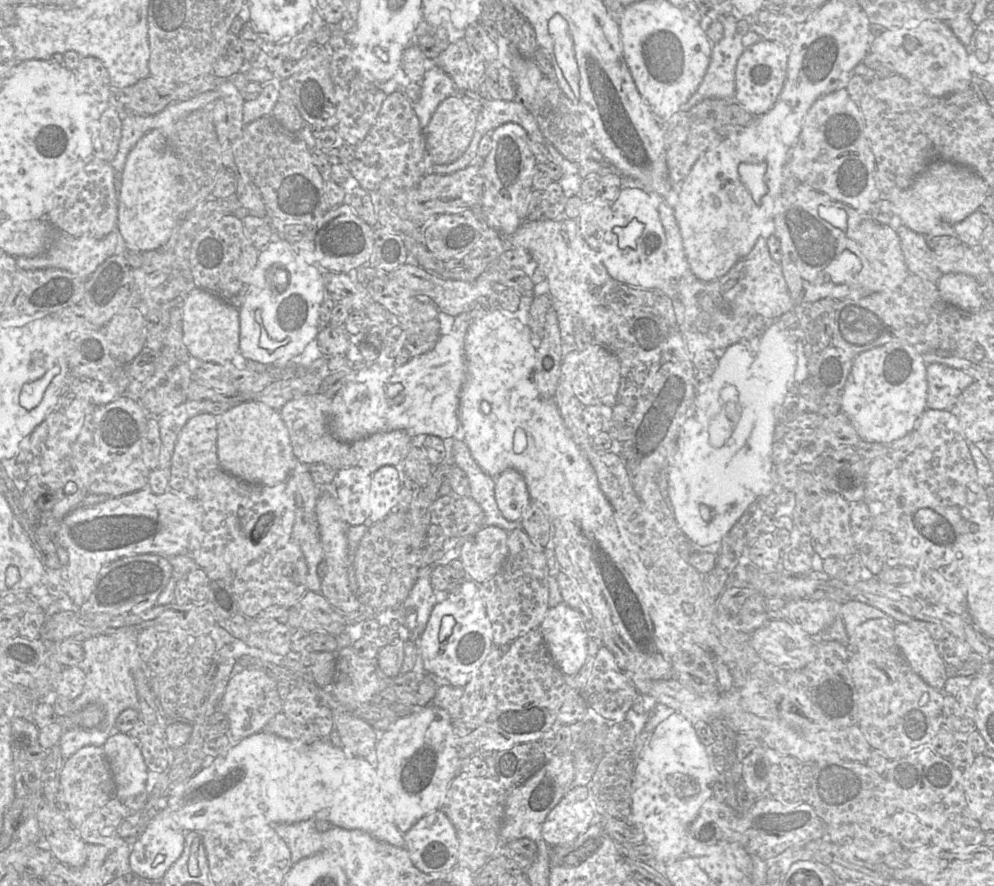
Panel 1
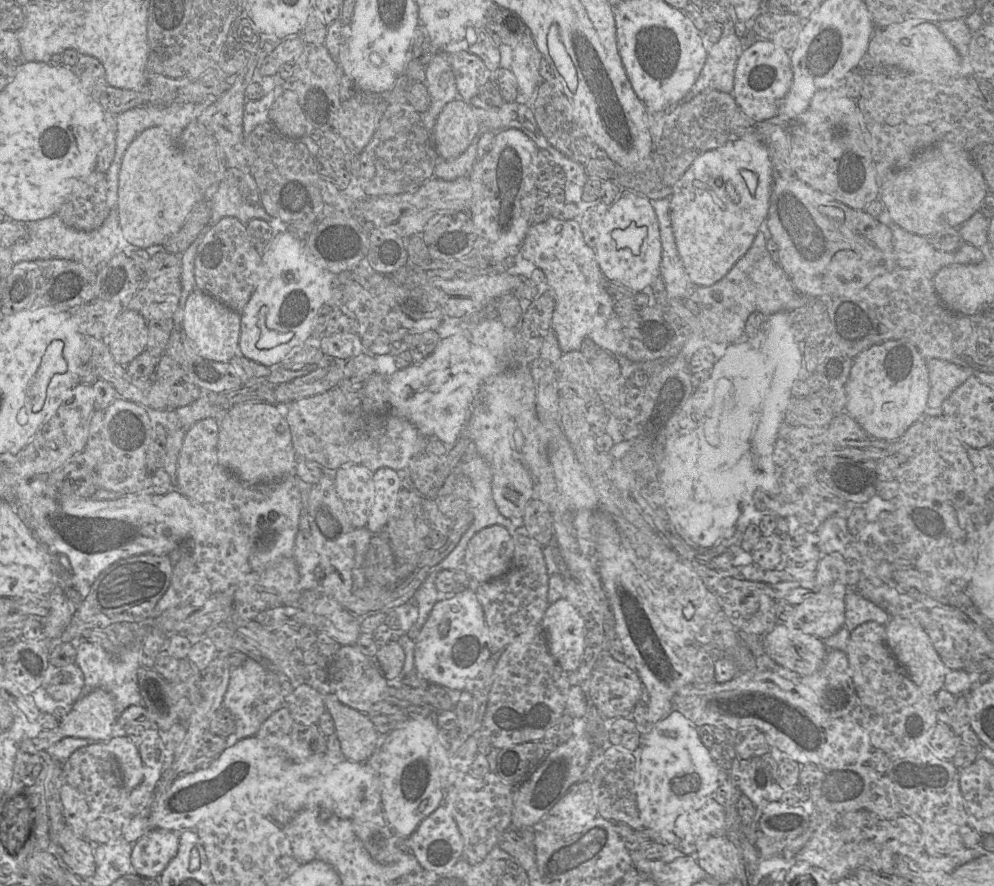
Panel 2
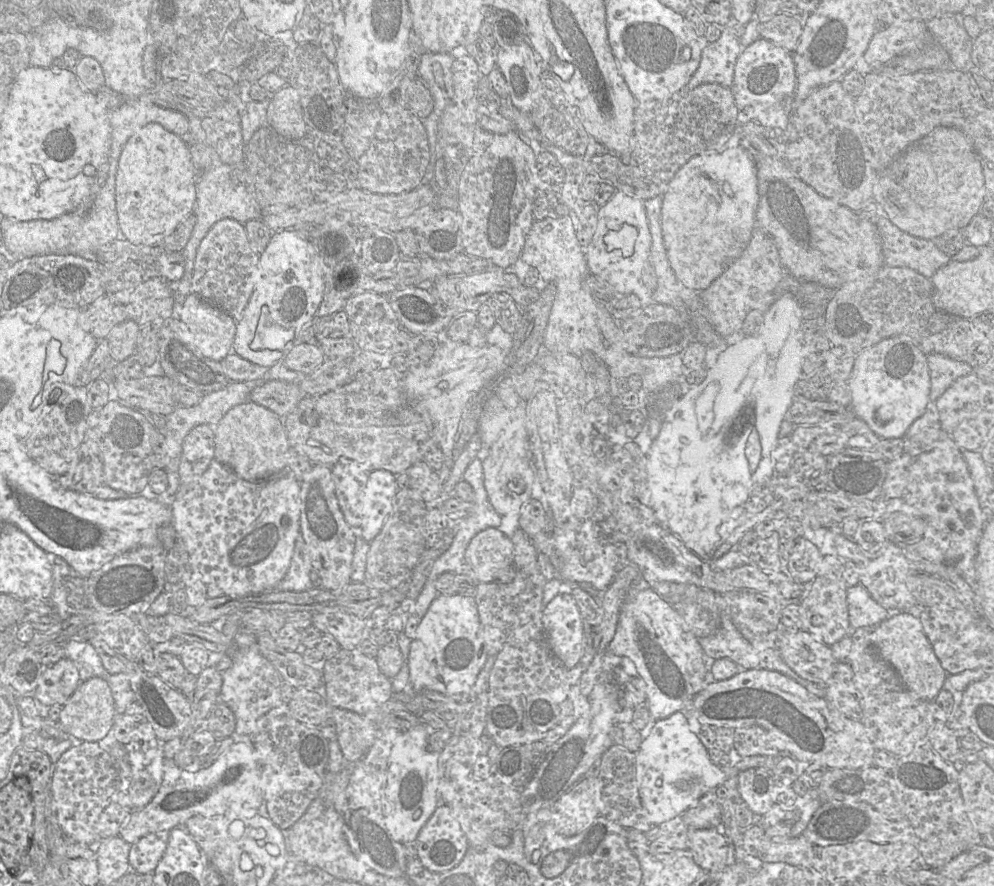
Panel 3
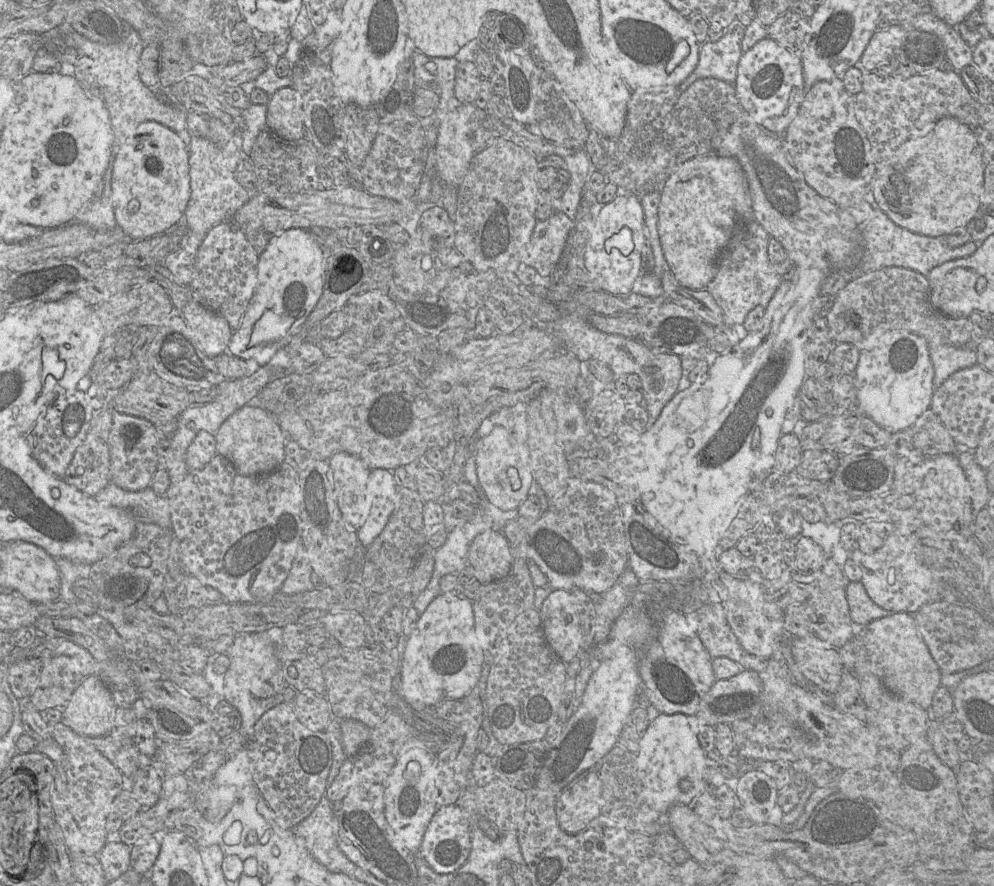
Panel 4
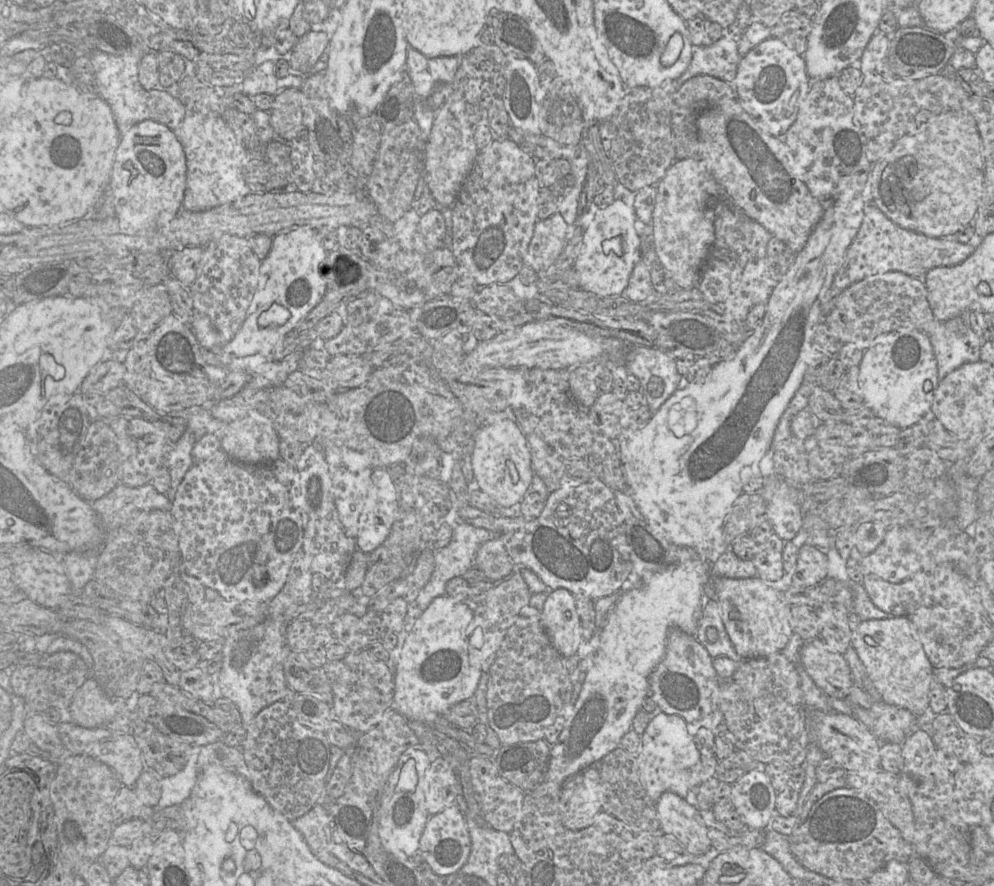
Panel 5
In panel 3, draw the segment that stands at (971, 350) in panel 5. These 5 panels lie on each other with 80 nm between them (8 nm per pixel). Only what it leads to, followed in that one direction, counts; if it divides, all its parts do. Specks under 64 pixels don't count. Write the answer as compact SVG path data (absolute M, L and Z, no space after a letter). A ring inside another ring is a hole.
M943 354L927 355L930 373L930 402L935 401L960 377L973 372L966 362L953 359Z

